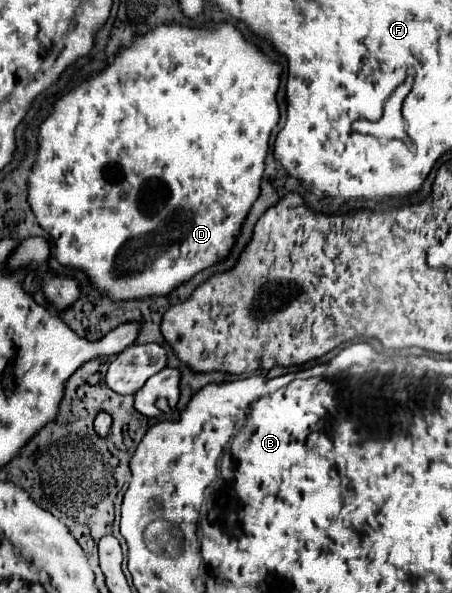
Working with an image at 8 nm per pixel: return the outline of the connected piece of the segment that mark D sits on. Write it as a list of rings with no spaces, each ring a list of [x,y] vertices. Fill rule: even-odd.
[[[169,22],[169,24],[157,24],[153,30],[145,34],[135,34],[129,46],[119,48],[113,64],[109,64],[107,68],[103,68],[93,76],[87,76],[81,84],[77,84],[61,98],[57,98],[53,102],[51,114],[37,128],[39,150],[27,182],[29,208],[35,214],[41,228],[47,230],[49,236],[53,238],[57,262],[83,272],[89,278],[91,286],[101,296],[107,296],[115,302],[169,296],[175,288],[189,282],[195,274],[223,262],[237,242],[237,234],[241,232],[241,222],[245,222],[245,214],[249,214],[253,202],[261,192],[259,186],[269,150],[269,136],[271,136],[269,130],[273,130],[279,122],[279,106],[277,106],[279,78],[281,78],[281,64],[263,54],[261,48],[255,46],[253,42],[247,42],[243,32],[235,24],[207,22],[203,26],[187,26]]]

